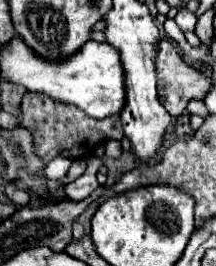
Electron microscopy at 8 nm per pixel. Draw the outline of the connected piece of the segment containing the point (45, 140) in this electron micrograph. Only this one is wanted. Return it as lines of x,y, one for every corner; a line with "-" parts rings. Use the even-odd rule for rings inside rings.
28,91
22,99
22,125
32,131
36,151
44,159
44,163
52,161
56,155
62,155
68,159
78,159
86,153
92,153
94,147
98,145
98,141
106,141
108,137
120,141
124,135
122,125
120,125
120,115
112,115
102,121
96,121
74,105
60,103
48,95
32,93
32,91

